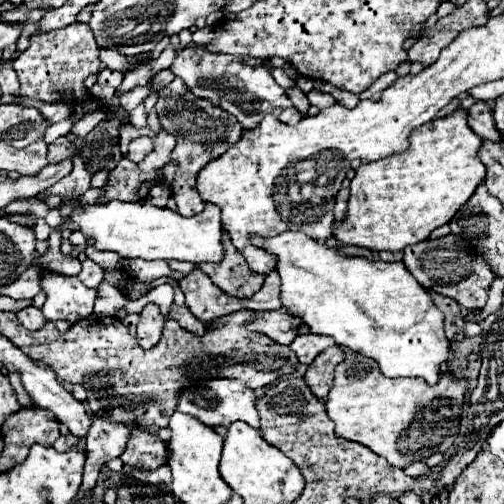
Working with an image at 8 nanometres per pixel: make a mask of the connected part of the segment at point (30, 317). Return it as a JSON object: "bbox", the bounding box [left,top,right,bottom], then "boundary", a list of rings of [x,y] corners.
{"bbox":[17,305,45,331],"boundary":[[[29,305],[29,307],[21,309],[21,311],[17,313],[17,319],[19,319],[19,321],[21,321],[21,325],[23,325],[25,329],[29,329],[29,331],[41,329],[41,327],[43,327],[43,323],[45,323],[43,313],[41,313],[37,307],[33,307],[33,305]]]}

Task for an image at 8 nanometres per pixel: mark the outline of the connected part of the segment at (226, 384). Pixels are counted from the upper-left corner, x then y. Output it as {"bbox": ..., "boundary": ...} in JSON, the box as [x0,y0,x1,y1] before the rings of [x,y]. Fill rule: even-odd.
{"bbox":[177,379,259,429],"boundary":[[[207,379],[207,381],[201,381],[197,385],[185,387],[179,393],[177,411],[193,415],[209,427],[213,427],[213,425],[225,425],[227,427],[233,421],[245,421],[247,425],[259,429],[259,415],[255,409],[255,401],[257,401],[255,393],[235,379]]]}

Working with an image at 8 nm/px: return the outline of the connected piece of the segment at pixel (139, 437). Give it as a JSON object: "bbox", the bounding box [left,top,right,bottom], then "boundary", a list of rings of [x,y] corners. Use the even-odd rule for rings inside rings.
{"bbox":[121,427,167,471],"boundary":[[[137,427],[131,431],[121,461],[141,471],[157,471],[161,465],[167,463],[167,443],[161,441],[157,435]]]}

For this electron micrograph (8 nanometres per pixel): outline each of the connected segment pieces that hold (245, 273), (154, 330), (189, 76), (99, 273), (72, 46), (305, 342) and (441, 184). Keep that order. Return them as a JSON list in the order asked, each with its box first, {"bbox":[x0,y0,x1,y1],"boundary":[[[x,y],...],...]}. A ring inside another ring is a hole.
[{"bbox":[197,231,263,299],"boundary":[[[223,231],[223,259],[219,263],[201,263],[197,265],[203,273],[211,277],[211,281],[229,295],[239,299],[251,297],[263,285],[263,275],[255,275],[249,271],[245,259],[237,249],[231,245],[227,231]]]},{"bbox":[137,303,163,349],"boundary":[[[149,303],[141,311],[141,319],[137,323],[137,343],[143,349],[151,349],[161,339],[163,329],[163,317],[159,313],[159,307],[155,303]]]},{"bbox":[171,47,301,131],"boundary":[[[189,47],[177,55],[171,69],[177,77],[185,81],[189,91],[193,91],[197,97],[205,97],[213,105],[219,105],[221,109],[235,115],[245,131],[255,129],[265,115],[273,115],[287,125],[297,125],[301,121],[301,113],[293,105],[289,105],[285,89],[279,87],[271,73],[261,65],[251,67],[243,65],[233,55],[209,53],[203,49]]]},{"bbox":[79,259,103,287],"boundary":[[[85,259],[83,261],[83,271],[79,273],[79,279],[87,285],[87,287],[97,287],[101,281],[103,281],[103,269],[91,261],[91,259]]]},{"bbox":[13,21,101,119],"boundary":[[[75,21],[59,31],[43,31],[31,35],[29,47],[13,61],[13,69],[17,71],[21,83],[19,95],[35,97],[47,103],[55,103],[55,101],[73,103],[73,117],[81,119],[85,113],[101,109],[101,103],[83,103],[91,99],[91,95],[85,91],[83,81],[89,75],[97,73],[99,63],[101,63],[99,45],[95,43],[95,35],[91,27],[87,27],[87,23]]]},{"bbox":[289,333,335,365],"boundary":[[[307,333],[307,335],[297,335],[289,347],[297,353],[299,363],[309,365],[321,351],[325,351],[327,347],[333,347],[333,345],[335,345],[335,341],[327,335],[319,337],[315,333]]]},{"bbox":[333,111,487,251],"boundary":[[[453,111],[443,119],[433,119],[423,127],[417,127],[409,137],[409,149],[387,159],[361,163],[351,179],[351,199],[347,215],[333,235],[343,245],[367,247],[371,251],[403,251],[407,245],[425,241],[429,233],[453,219],[453,215],[469,201],[475,189],[485,181],[487,167],[479,159],[483,139],[467,123],[467,111]]]}]

